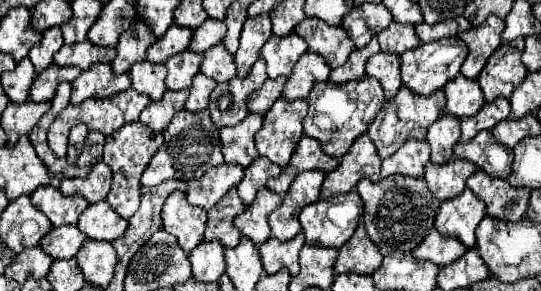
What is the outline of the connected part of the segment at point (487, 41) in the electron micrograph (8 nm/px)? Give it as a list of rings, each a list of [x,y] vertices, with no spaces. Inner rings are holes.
[[[490,16],[482,26],[472,28],[468,32],[462,32],[460,38],[466,42],[470,54],[466,62],[462,64],[462,74],[466,78],[476,80],[492,52],[502,44],[502,30],[504,30],[504,20]]]

